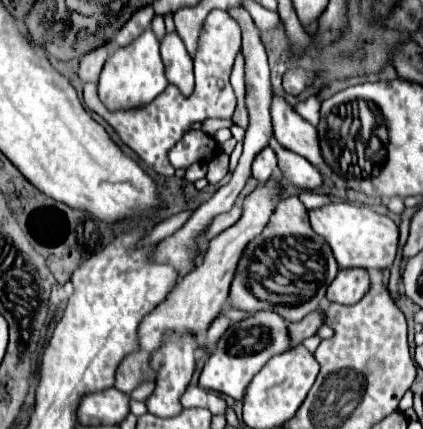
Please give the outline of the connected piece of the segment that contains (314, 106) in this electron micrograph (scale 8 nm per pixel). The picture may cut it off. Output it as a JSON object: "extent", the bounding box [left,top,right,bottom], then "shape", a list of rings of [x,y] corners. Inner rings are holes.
{"extent":[293,94,321,126],"shape":[[[315,94],[315,96],[309,96],[307,100],[301,100],[301,102],[297,102],[295,106],[293,106],[293,110],[301,116],[301,118],[305,118],[309,124],[313,124],[313,126],[317,126],[319,124],[319,110],[321,110],[321,98],[319,98],[319,94]]]}

